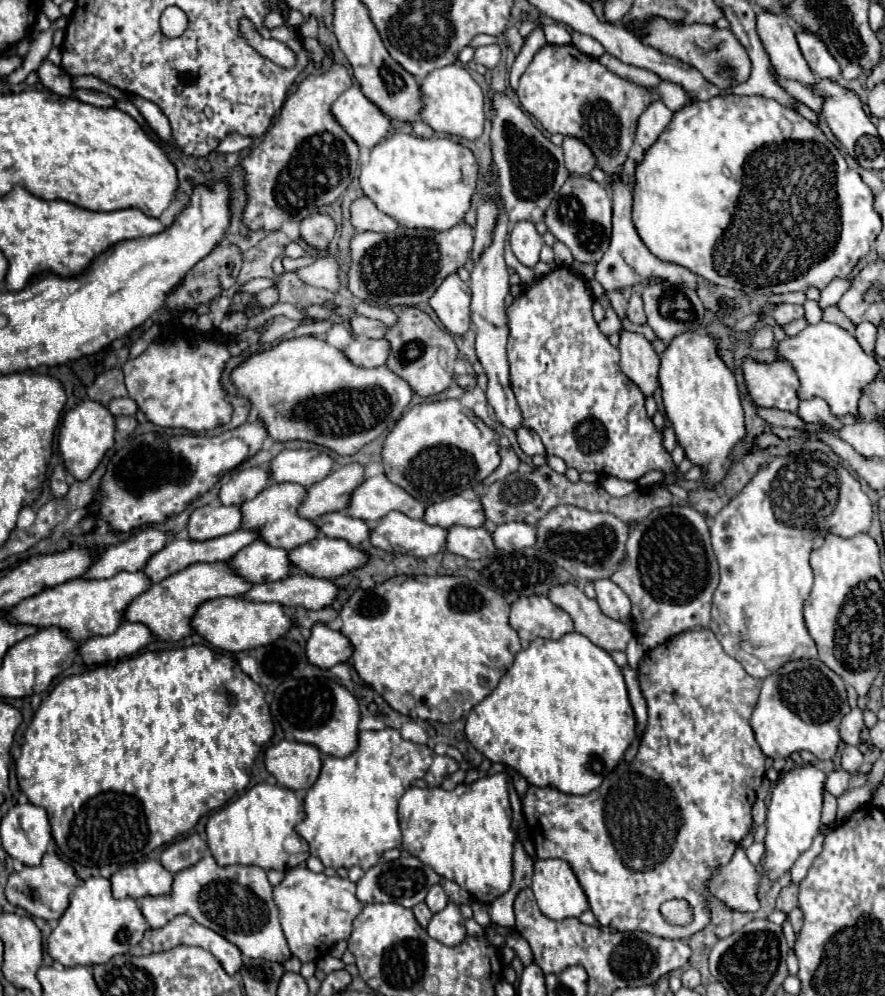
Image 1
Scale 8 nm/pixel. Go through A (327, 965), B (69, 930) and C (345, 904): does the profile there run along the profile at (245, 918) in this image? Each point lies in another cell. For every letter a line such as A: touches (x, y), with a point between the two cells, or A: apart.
A: apart
B: touches (142, 914)
C: touches (280, 921)

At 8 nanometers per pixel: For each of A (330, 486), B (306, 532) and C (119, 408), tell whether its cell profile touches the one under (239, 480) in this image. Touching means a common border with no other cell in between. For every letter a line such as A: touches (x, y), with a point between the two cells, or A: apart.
A: apart
B: touches (257, 494)
C: apart

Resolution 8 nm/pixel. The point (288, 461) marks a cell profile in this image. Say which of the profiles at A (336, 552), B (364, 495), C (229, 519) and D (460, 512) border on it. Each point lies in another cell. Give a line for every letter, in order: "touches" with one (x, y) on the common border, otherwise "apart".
A: apart
B: apart
C: apart
D: apart

